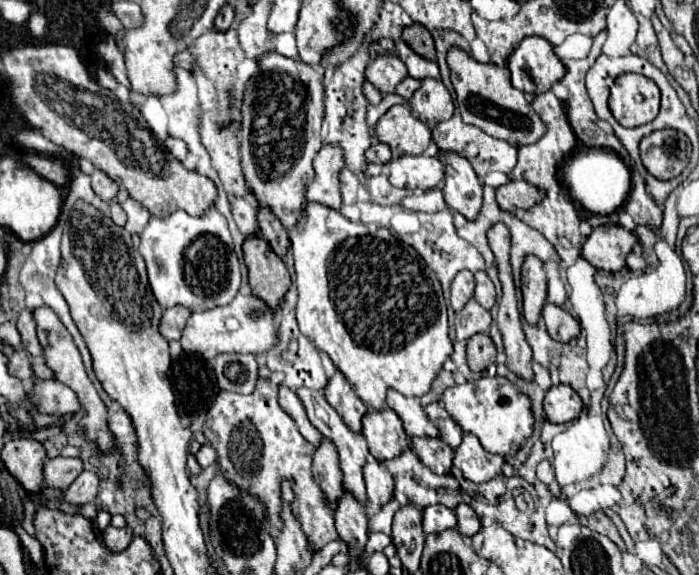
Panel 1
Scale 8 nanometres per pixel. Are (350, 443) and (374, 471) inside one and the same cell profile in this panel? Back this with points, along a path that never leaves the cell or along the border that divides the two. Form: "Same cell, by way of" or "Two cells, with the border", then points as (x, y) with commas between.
Two cells, with the border (369, 508), (369, 499), (367, 498), (363, 470), (365, 464), (368, 462), (368, 459), (370, 458)

